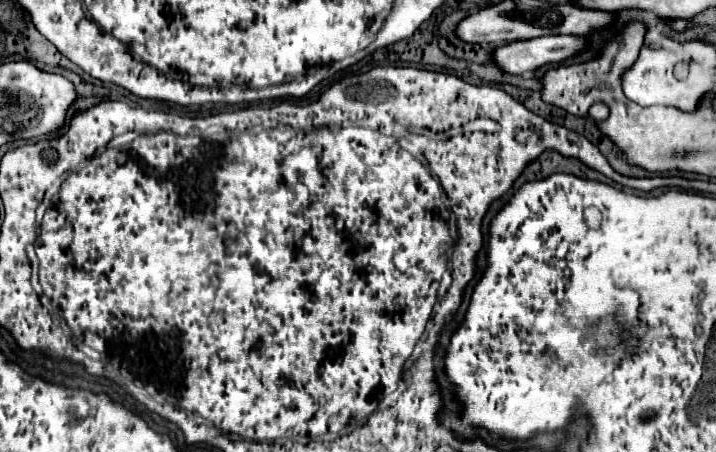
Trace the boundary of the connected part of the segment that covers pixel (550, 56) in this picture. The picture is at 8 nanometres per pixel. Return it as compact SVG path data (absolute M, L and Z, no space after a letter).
M542 36L496 46L490 54L490 60L506 74L530 76L536 68L556 64L576 54L584 46L586 42L580 36Z

